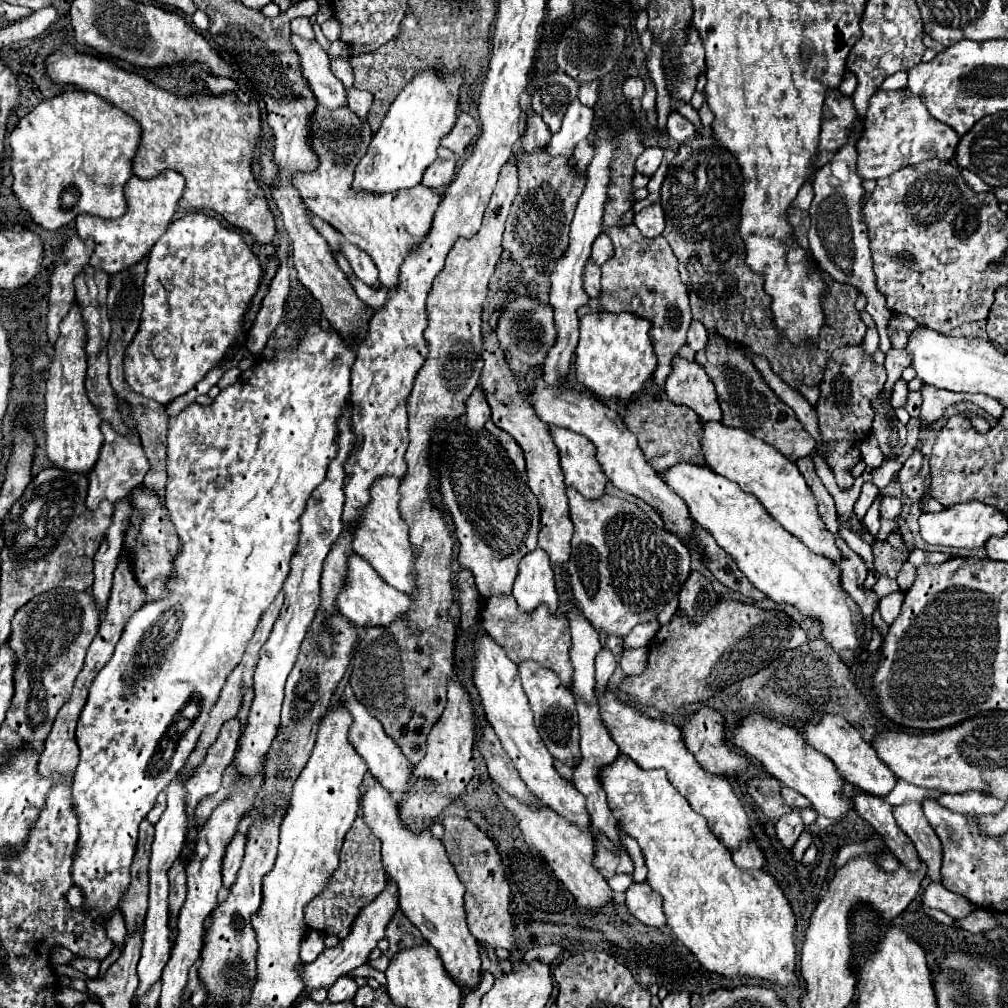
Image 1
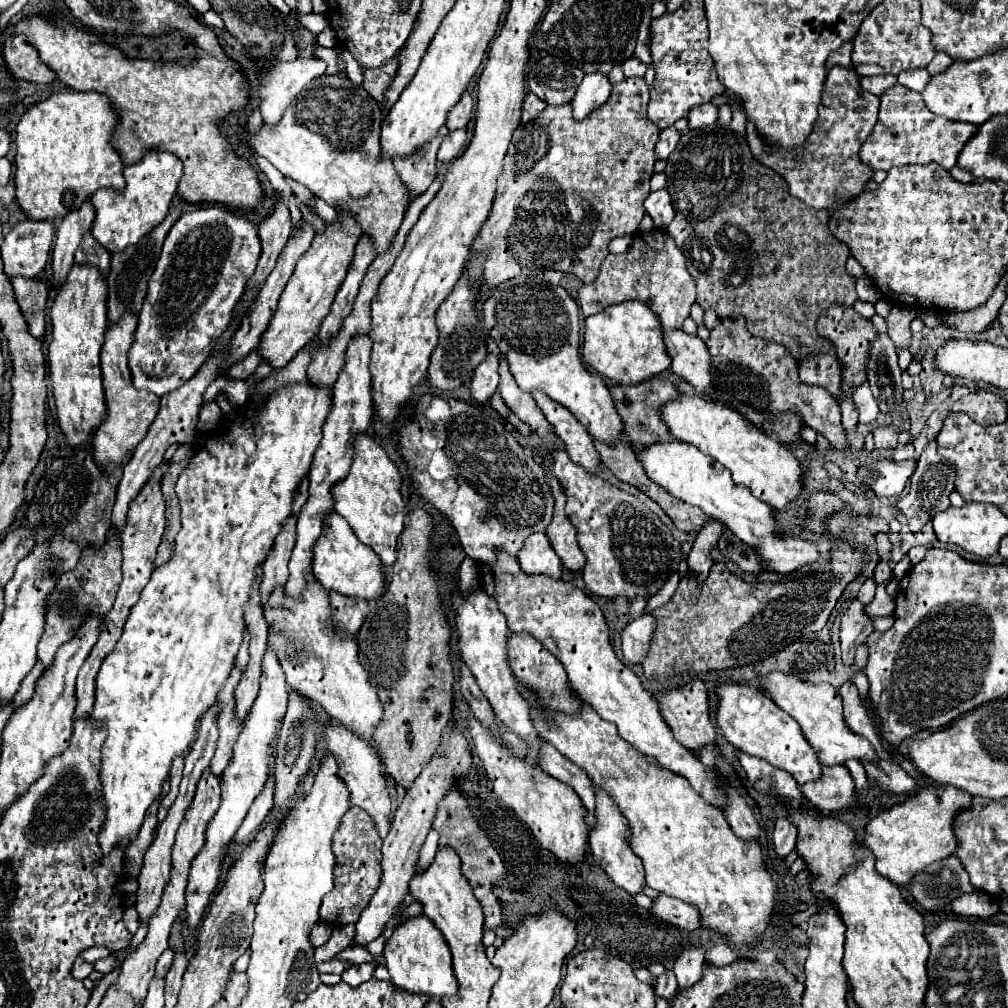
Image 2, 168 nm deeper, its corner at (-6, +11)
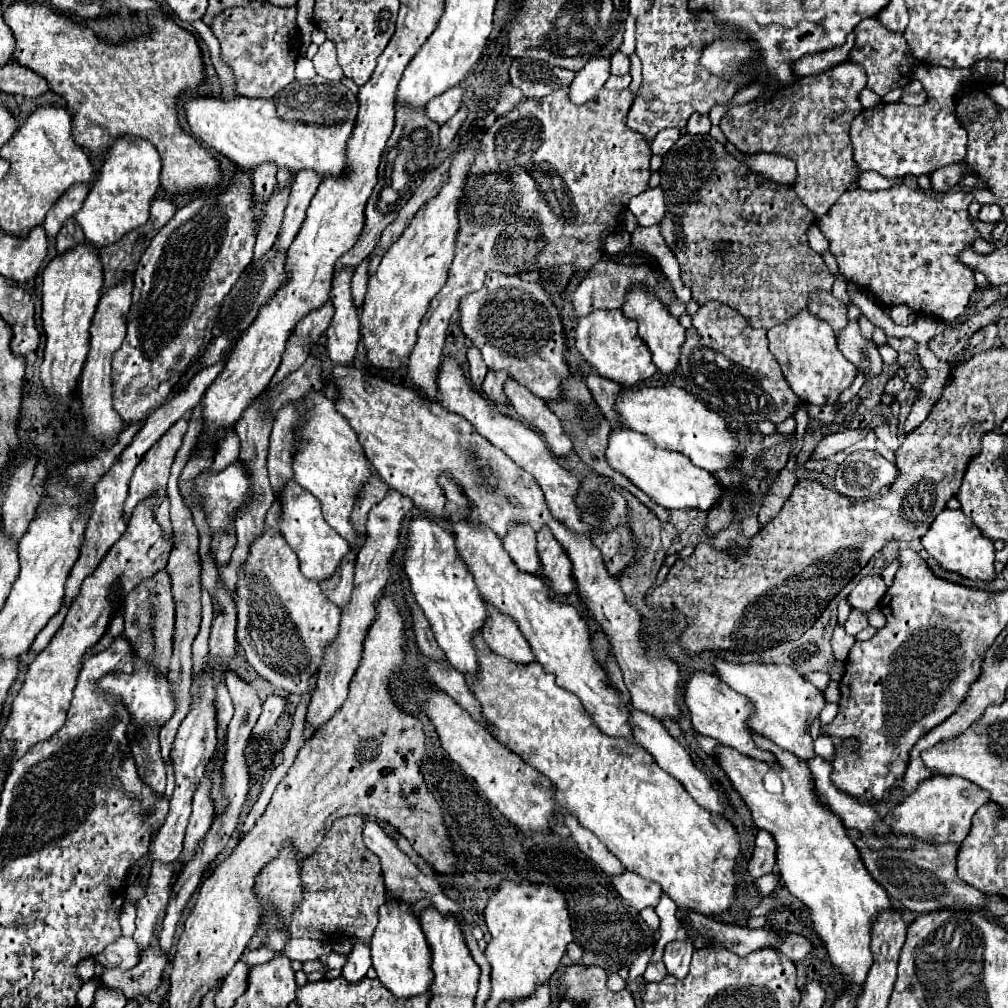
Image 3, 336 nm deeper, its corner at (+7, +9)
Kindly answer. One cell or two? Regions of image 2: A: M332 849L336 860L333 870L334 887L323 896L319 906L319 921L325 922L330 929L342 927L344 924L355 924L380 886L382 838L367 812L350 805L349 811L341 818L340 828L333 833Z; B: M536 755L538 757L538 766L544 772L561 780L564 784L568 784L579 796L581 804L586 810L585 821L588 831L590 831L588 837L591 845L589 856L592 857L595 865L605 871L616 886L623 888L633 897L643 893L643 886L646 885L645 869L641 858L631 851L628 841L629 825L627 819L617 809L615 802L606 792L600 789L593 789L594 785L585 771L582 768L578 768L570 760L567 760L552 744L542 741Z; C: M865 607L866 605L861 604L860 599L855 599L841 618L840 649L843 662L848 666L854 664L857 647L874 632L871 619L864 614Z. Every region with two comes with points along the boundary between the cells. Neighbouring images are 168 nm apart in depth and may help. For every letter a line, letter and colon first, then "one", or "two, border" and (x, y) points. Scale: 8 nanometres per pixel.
A: one
B: two, border (594, 789), (596, 821), (590, 831)
C: one

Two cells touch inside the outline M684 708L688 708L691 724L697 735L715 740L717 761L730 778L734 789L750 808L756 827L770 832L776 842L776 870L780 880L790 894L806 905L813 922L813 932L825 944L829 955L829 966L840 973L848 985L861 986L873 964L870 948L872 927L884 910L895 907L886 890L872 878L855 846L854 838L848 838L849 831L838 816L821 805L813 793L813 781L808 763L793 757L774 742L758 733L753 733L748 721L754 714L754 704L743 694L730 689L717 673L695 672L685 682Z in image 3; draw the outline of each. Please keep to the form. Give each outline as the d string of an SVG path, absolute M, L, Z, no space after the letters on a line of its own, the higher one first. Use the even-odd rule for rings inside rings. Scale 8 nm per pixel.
M695 672L690 674L685 682L684 708L688 708L691 724L697 735L706 736L715 740L717 745L729 746L739 754L749 756L759 762L766 762L770 766L777 764L774 754L759 748L753 738L753 731L748 721L754 714L754 704L743 694L730 689L722 682L717 673Z
M753 733L756 745L776 756L777 764L770 766L759 762L729 746L717 745L715 753L725 774L730 778L734 789L742 796L742 800L750 808L751 818L756 827L770 832L776 842L776 870L780 880L786 885L790 894L806 905L809 918L813 922L813 932L825 944L829 955L829 966L840 973L848 985L861 986L873 964L873 954L870 948L872 927L884 910L895 907L886 890L872 878L862 860L860 851L855 846L854 838L848 838L849 831L842 825L838 816L832 814L821 805L813 793L813 781L808 763L793 757L774 742L758 733Z

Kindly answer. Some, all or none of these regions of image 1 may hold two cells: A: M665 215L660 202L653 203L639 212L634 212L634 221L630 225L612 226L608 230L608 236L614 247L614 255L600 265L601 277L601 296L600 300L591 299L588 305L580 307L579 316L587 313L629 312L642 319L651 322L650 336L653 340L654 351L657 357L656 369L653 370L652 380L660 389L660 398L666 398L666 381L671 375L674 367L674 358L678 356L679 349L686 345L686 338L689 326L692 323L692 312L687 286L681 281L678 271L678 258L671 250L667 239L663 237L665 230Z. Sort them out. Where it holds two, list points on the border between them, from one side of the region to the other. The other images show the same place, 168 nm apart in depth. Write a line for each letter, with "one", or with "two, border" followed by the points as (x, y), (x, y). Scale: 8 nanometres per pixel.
A: two, border (633, 224), (644, 236), (661, 235)

